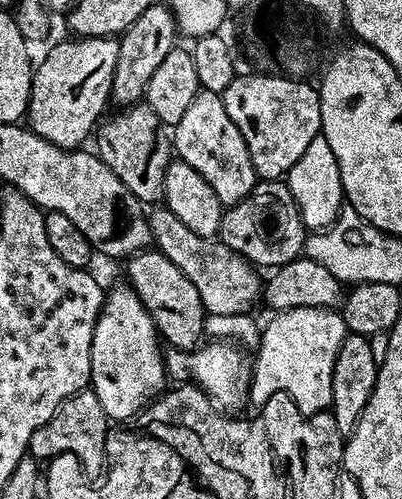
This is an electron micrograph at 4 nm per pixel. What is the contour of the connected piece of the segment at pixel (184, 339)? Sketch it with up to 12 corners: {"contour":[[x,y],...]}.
{"contour":[[156,248],[128,258],[128,284],[174,349],[206,336],[195,283]]}

